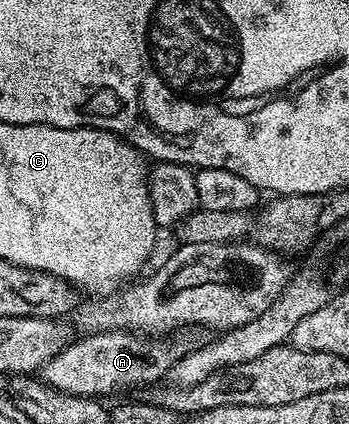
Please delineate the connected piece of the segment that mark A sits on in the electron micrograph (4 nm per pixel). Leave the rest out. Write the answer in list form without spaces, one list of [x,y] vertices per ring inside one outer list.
[[[133,330],[82,335],[82,340],[74,339],[67,343],[39,369],[40,379],[49,387],[72,396],[106,398],[124,388],[137,388],[140,384],[153,384],[161,379],[164,381],[172,367],[195,347],[194,341],[189,341],[185,334],[178,335],[181,336],[178,340],[148,340],[145,336],[148,335]]]

